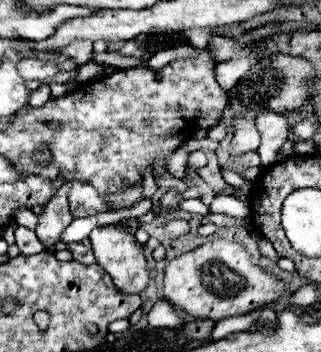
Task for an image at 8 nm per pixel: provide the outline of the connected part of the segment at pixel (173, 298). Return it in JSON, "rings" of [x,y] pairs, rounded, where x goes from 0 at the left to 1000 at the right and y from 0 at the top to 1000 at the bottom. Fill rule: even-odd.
{"rings":[[[704,676],[642,688],[530,739],[511,761],[511,847],[623,909],[685,915],[717,898],[754,898],[860,858],[885,835],[903,835],[885,795],[798,756],[748,688]]]}

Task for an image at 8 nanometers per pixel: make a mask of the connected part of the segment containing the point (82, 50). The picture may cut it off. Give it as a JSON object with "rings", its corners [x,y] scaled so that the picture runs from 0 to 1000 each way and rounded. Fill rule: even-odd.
{"rings":[[[231,114],[224,125],[212,125],[212,136],[187,136],[187,148],[174,148],[174,153],[237,165],[243,182],[262,182],[287,165],[287,119],[280,114]]]}

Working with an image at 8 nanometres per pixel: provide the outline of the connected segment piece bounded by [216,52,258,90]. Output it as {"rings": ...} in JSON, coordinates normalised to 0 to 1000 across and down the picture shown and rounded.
{"rings":[[[791,148],[766,153],[766,159],[748,159],[735,170],[717,170],[717,176],[698,176],[698,182],[673,182],[673,216],[679,216],[679,239],[698,250],[698,256],[723,256],[741,227],[791,188],[804,182],[804,165]]]}

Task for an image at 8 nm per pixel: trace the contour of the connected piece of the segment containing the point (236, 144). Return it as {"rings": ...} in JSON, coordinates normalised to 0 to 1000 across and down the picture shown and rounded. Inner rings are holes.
{"rings":[[[729,335],[723,358],[729,358],[729,392],[717,432],[729,443],[748,443],[773,426],[798,426],[810,415],[810,375],[798,364],[791,335]]]}

